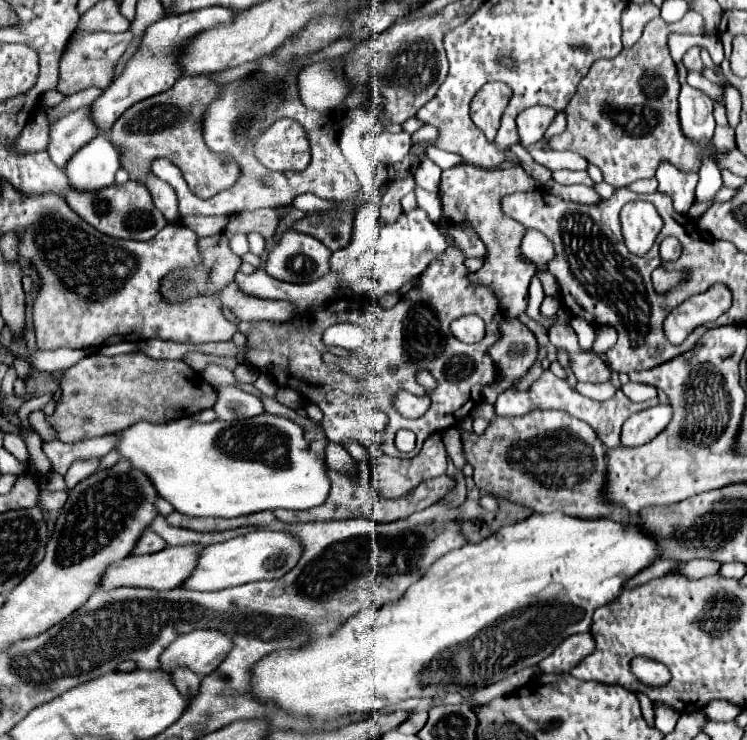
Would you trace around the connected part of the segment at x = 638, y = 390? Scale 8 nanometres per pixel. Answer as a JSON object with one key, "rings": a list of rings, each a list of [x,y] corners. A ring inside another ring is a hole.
{"rings":[[[626,383],[620,389],[630,401],[648,401],[656,397],[656,387],[646,383]]]}

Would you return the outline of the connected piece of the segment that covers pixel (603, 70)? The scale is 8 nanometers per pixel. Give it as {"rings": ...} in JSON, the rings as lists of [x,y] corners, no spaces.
{"rings":[[[688,9],[688,13],[676,23],[666,23],[662,17],[656,17],[646,25],[638,43],[624,49],[618,57],[610,61],[594,61],[588,75],[580,81],[576,95],[564,109],[568,121],[566,131],[562,135],[552,137],[550,147],[582,155],[588,163],[600,167],[604,181],[612,187],[628,187],[638,179],[654,177],[660,161],[672,161],[674,165],[680,165],[680,169],[684,171],[698,173],[700,165],[696,165],[696,149],[692,149],[692,145],[684,141],[684,133],[680,133],[680,121],[676,117],[680,83],[676,75],[676,63],[672,61],[668,49],[670,33],[706,33],[704,19],[694,9]]]}

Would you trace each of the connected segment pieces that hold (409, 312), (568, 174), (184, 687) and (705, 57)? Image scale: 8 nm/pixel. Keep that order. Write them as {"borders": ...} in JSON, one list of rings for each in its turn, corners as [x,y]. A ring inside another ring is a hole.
{"borders":[[[[448,237],[448,253],[440,257],[440,261],[434,261],[418,279],[418,285],[414,285],[392,309],[382,309],[378,303],[372,303],[372,307],[356,307],[356,299],[340,297],[328,305],[322,305],[312,315],[304,317],[300,325],[290,323],[272,323],[272,321],[252,321],[252,329],[246,333],[246,349],[238,351],[232,341],[226,343],[204,343],[204,345],[188,345],[188,343],[174,343],[164,339],[146,339],[140,341],[140,349],[150,357],[160,359],[182,359],[188,351],[202,351],[210,355],[220,357],[242,357],[258,371],[270,375],[278,387],[294,389],[298,391],[306,401],[316,403],[322,413],[322,429],[328,437],[328,441],[344,443],[344,441],[360,442],[360,418],[357,418],[357,407],[364,411],[370,411],[370,407],[378,407],[388,415],[386,431],[376,435],[382,441],[382,449],[386,455],[408,459],[414,457],[424,439],[436,431],[450,429],[452,425],[460,423],[476,403],[480,403],[480,391],[482,387],[496,381],[496,365],[488,357],[488,347],[500,337],[498,323],[502,319],[500,307],[494,299],[494,295],[484,287],[472,287],[468,281],[468,269],[464,267],[464,255],[454,249],[452,237]],[[332,307],[348,307],[346,311],[336,313]],[[476,313],[486,323],[486,337],[474,345],[466,345],[452,337],[450,323],[456,317]],[[334,323],[364,323],[372,329],[370,343],[362,349],[364,357],[374,357],[380,363],[380,371],[374,373],[374,377],[368,377],[364,381],[356,381],[344,373],[340,373],[336,367],[330,367],[322,361],[324,343],[322,333]],[[416,371],[430,371],[438,385],[428,393],[422,385],[416,381]],[[398,389],[408,389],[414,395],[428,395],[432,399],[432,407],[428,413],[416,421],[400,417],[392,407],[392,395]],[[398,429],[410,429],[416,433],[418,443],[416,449],[410,453],[402,453],[394,445],[394,433]]],[[[560,169],[560,171],[554,171],[552,173],[554,181],[562,183],[562,185],[578,185],[578,183],[584,183],[588,187],[594,187],[592,179],[588,177],[586,171],[568,171],[568,169]]],[[[174,667],[172,669],[172,679],[174,679],[174,685],[180,689],[180,693],[198,695],[200,677],[194,671],[190,671],[188,667]]],[[[701,48],[701,59],[702,59],[705,67],[710,68],[716,72],[716,74],[720,77],[720,79],[724,85],[730,86],[730,83],[727,81],[727,79],[725,78],[725,76],[722,73],[720,65],[716,65],[712,61],[708,51],[704,48]]]]}

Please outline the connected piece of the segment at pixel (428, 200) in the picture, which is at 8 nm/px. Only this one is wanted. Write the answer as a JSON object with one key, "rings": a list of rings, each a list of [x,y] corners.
{"rings":[[[416,187],[416,197],[418,197],[418,207],[422,207],[424,211],[428,211],[428,215],[432,219],[442,219],[442,203],[440,197],[436,193],[428,193],[420,187]]]}

